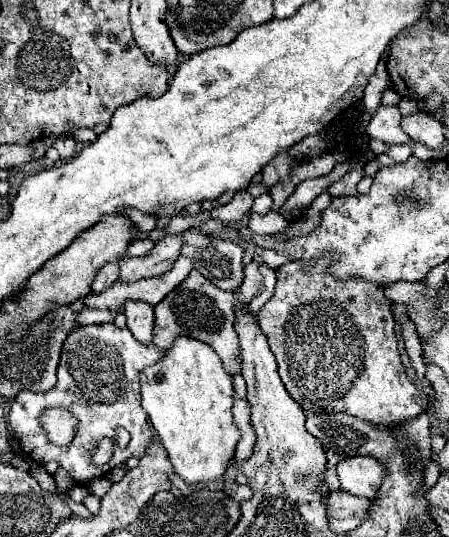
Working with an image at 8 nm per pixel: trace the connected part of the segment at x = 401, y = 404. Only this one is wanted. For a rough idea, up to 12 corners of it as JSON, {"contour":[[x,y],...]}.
{"contour":[[276,268],[258,322],[310,414],[428,410],[368,280]]}

